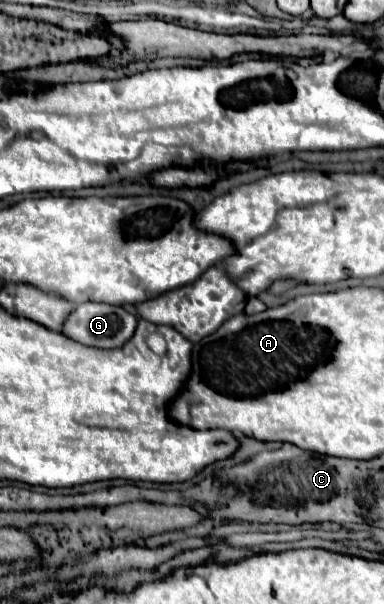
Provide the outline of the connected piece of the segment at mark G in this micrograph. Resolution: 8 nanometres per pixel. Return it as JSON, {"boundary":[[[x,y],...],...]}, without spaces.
{"boundary":[[[85,302],[79,304],[63,322],[61,326],[61,334],[85,344],[85,346],[93,346],[93,348],[121,348],[135,332],[137,326],[137,318],[133,314],[129,314],[125,308],[113,308],[109,304],[93,304],[93,302]]]}

